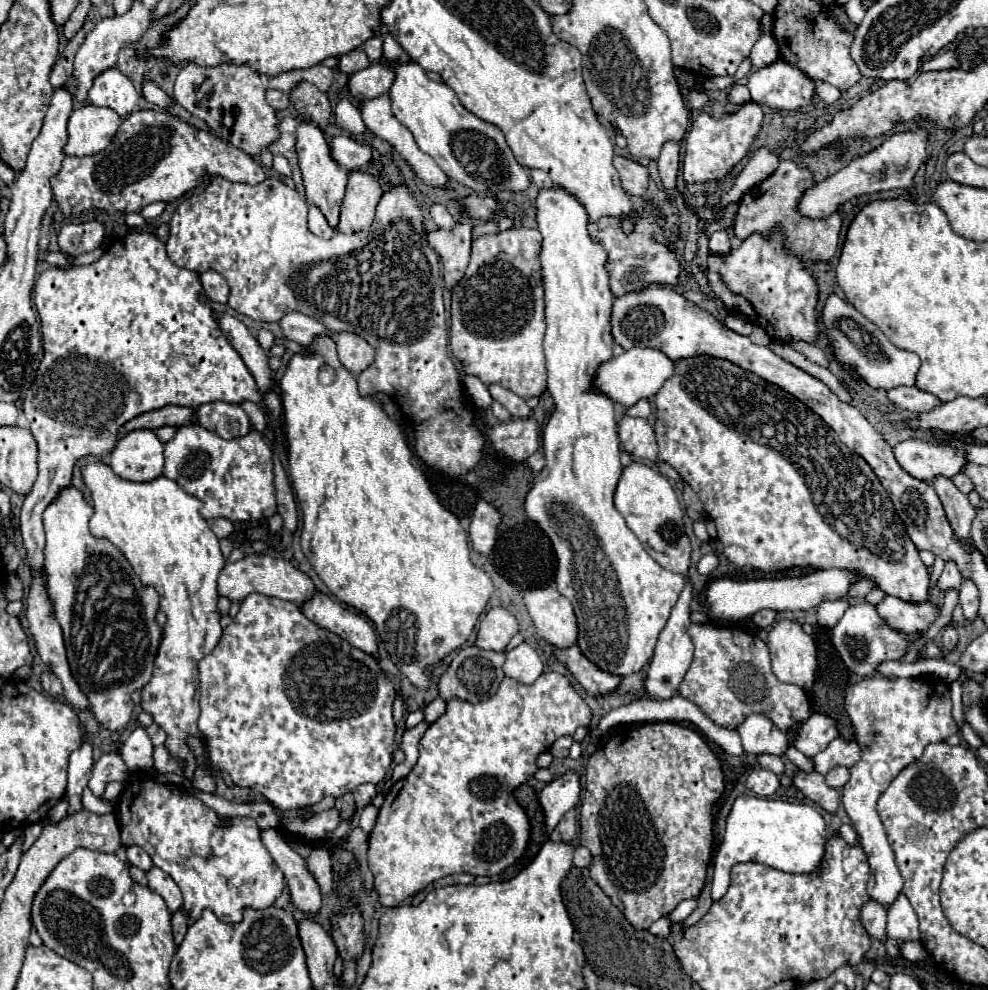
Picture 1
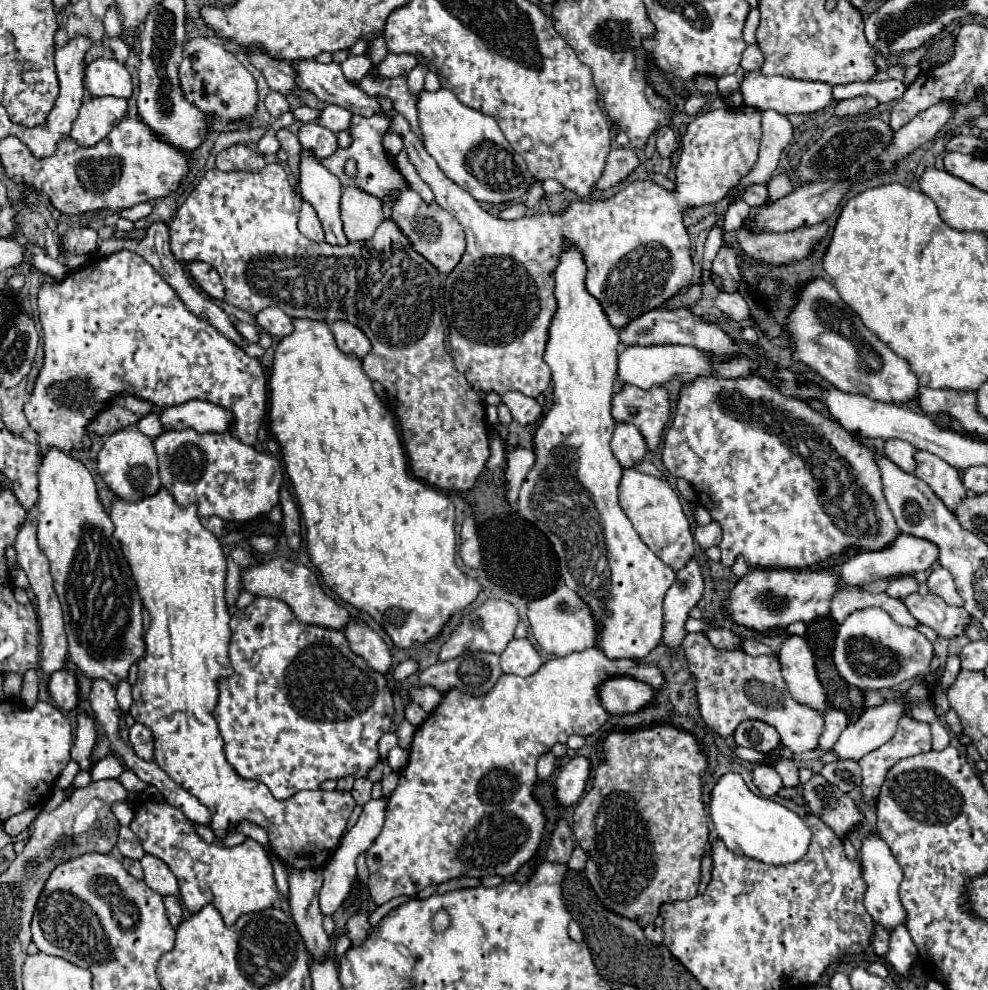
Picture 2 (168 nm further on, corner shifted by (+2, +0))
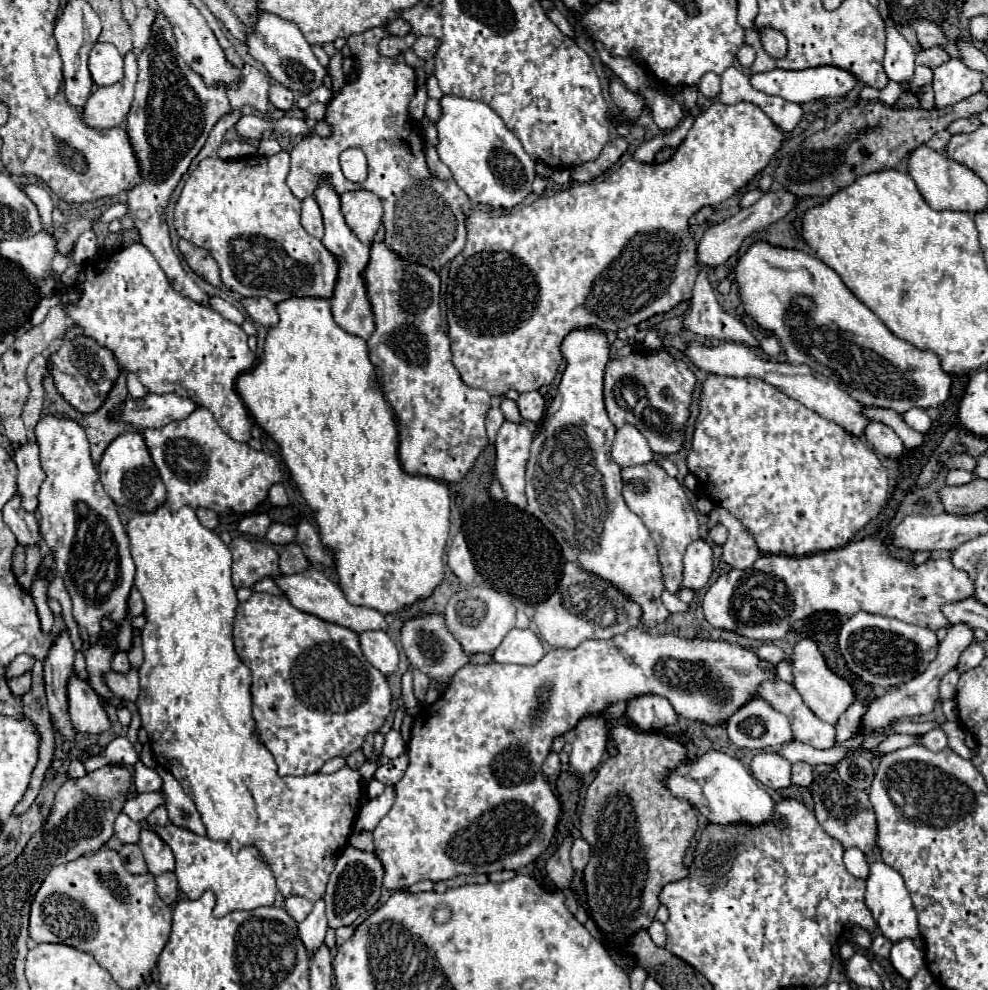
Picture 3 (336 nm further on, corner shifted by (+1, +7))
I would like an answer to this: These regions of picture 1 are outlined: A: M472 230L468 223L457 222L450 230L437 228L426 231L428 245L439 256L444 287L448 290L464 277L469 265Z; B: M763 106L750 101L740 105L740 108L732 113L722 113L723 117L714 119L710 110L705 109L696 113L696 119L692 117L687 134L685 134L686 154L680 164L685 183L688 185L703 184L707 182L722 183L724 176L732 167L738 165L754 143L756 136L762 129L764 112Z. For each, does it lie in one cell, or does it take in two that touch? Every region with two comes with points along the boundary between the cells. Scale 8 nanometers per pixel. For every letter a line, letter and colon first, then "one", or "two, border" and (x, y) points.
A: one
B: one

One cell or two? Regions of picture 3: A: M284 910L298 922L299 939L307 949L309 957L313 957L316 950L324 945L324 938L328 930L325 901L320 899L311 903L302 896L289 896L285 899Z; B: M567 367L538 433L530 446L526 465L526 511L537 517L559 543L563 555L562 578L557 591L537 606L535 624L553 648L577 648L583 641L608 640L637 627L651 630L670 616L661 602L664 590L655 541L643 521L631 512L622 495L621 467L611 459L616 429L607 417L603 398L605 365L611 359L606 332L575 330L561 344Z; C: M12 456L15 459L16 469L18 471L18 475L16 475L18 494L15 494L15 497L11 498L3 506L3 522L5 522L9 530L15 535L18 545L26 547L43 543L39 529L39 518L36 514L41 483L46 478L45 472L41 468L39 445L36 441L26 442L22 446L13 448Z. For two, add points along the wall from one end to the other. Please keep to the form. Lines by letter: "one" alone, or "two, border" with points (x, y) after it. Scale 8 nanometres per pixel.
A: two, border (314, 903), (309, 913), (298, 923)
B: two, border (563, 562), (576, 561), (584, 569), (596, 573), (635, 601), (642, 612), (640, 626)
C: two, border (18, 494), (20, 504), (28, 511), (35, 513)

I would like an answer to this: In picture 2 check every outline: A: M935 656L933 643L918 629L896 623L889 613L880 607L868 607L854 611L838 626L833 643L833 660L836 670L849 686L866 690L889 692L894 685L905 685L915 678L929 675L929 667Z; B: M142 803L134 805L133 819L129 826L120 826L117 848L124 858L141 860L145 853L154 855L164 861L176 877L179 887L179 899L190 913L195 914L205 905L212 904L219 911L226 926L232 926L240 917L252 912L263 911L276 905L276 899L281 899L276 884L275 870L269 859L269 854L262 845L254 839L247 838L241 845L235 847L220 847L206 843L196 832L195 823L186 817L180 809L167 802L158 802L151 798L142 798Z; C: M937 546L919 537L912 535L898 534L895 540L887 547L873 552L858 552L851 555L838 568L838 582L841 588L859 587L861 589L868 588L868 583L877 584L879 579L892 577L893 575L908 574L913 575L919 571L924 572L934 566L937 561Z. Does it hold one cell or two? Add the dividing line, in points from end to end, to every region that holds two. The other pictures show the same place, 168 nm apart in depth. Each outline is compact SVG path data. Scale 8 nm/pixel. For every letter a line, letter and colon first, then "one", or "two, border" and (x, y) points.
A: one
B: two, border (129, 826), (138, 839), (145, 852)
C: one

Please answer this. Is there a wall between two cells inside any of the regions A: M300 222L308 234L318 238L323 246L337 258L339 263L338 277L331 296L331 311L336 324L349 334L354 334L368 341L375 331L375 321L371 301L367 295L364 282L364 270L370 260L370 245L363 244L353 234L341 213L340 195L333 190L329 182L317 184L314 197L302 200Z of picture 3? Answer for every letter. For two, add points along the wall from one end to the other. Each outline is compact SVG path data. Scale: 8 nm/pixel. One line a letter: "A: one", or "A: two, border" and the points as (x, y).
A: two, border (314, 196), (323, 222), (323, 235), (321, 239)

